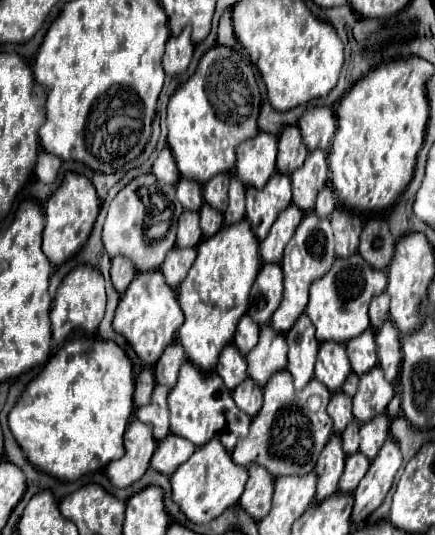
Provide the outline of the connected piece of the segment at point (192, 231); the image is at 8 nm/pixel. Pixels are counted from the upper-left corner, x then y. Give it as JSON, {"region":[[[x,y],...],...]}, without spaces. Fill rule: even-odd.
{"region":[[[183,212],[179,218],[179,230],[177,230],[177,246],[189,248],[197,246],[201,242],[201,228],[199,228],[199,214],[197,212]]]}

